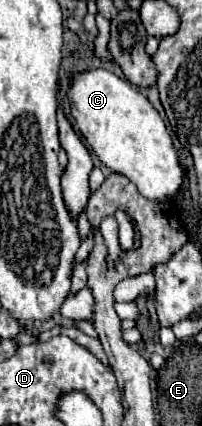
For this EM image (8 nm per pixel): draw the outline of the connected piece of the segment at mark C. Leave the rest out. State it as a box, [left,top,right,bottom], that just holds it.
[68,69,184,201]

